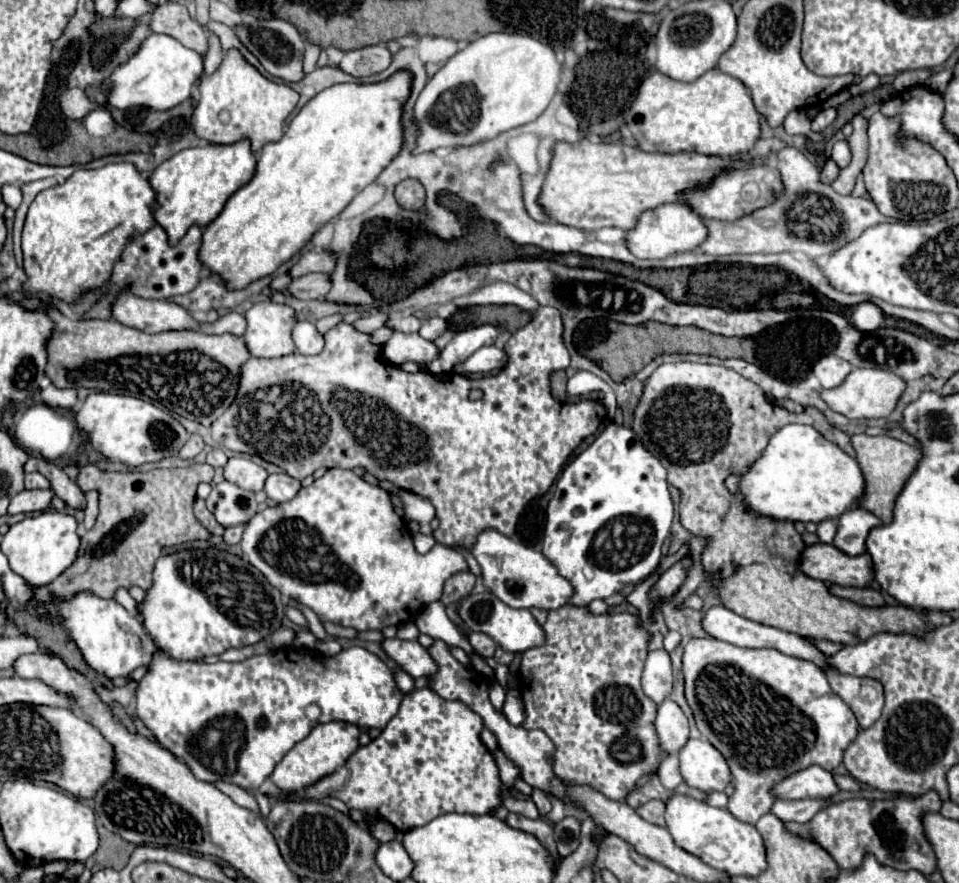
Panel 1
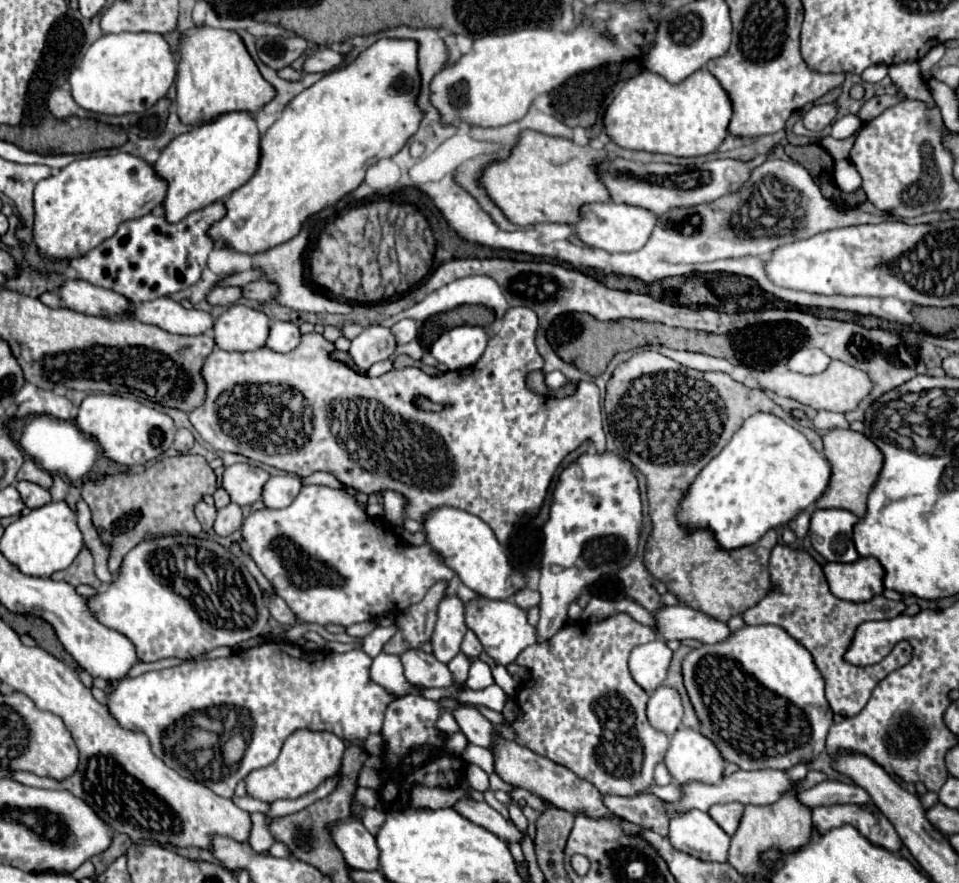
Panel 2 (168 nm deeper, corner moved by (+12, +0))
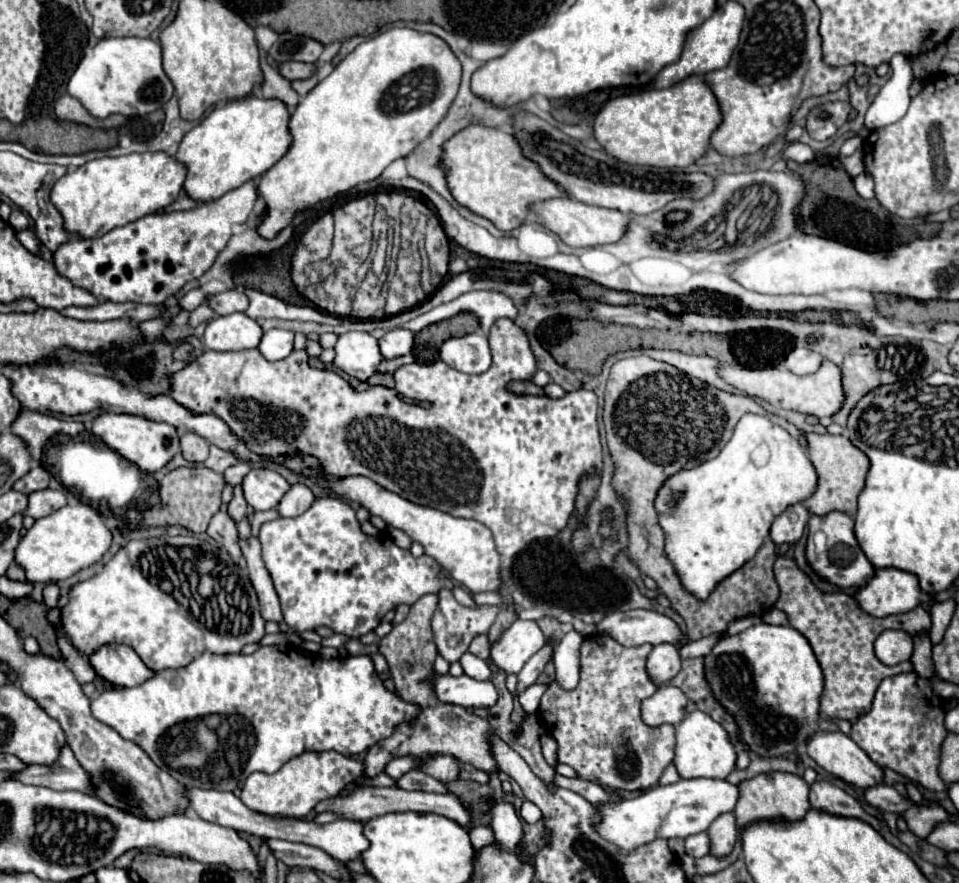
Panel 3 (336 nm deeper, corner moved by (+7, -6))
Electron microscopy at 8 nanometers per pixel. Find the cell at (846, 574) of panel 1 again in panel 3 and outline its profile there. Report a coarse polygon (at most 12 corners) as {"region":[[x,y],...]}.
{"region":[[892,567],[854,593],[872,617],[906,613],[932,597]]}

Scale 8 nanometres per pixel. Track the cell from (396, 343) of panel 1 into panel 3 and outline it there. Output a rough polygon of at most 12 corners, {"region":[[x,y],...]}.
{"region":[[344,333],[334,365],[360,381],[374,375],[382,353],[370,333]]}

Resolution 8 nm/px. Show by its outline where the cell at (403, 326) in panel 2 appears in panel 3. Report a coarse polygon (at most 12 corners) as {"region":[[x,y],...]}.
{"region":[[408,329],[388,331],[380,339],[386,359],[408,355],[414,333]]}

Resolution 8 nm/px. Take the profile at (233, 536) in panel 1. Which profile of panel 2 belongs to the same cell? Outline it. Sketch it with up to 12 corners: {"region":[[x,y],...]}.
{"region":[[229,503],[217,511],[215,533],[229,537],[243,523],[241,507]]}

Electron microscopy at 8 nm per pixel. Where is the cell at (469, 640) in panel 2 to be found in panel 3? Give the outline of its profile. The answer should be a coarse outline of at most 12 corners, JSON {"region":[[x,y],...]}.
{"region":[[478,635],[468,649],[480,659],[490,657],[490,641]]}

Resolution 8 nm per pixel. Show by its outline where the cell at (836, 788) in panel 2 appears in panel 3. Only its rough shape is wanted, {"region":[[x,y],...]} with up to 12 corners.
{"region":[[890,785],[864,791],[864,801],[878,811],[902,813],[912,807]]}

